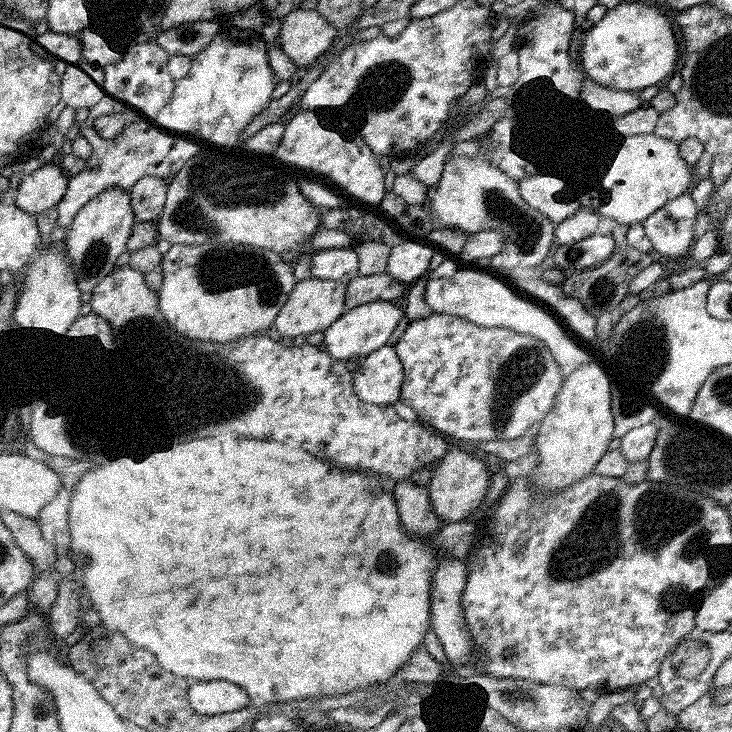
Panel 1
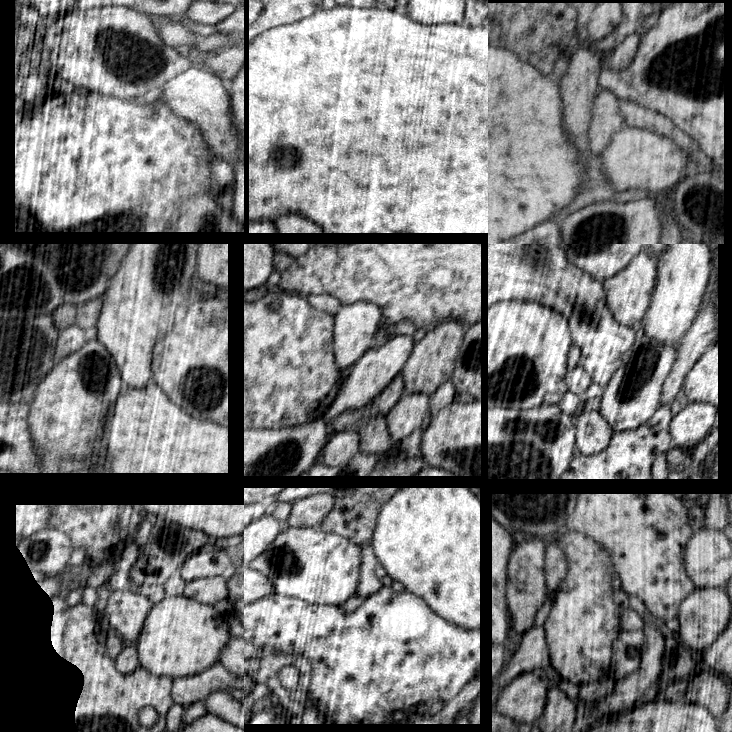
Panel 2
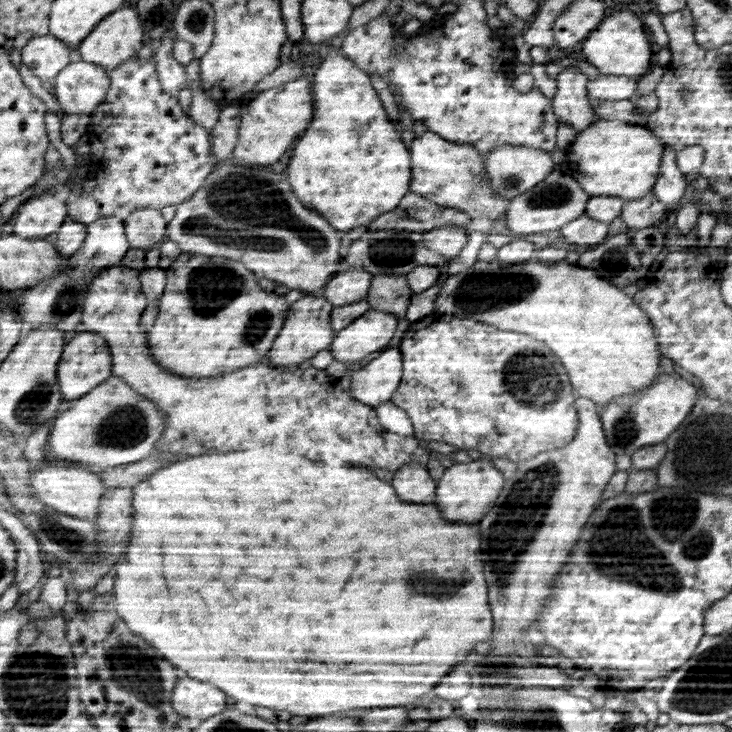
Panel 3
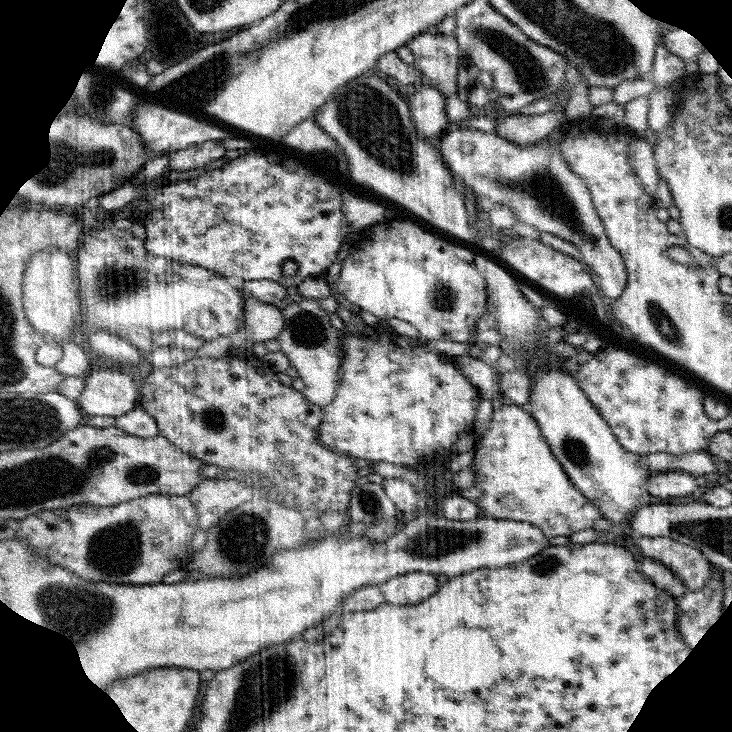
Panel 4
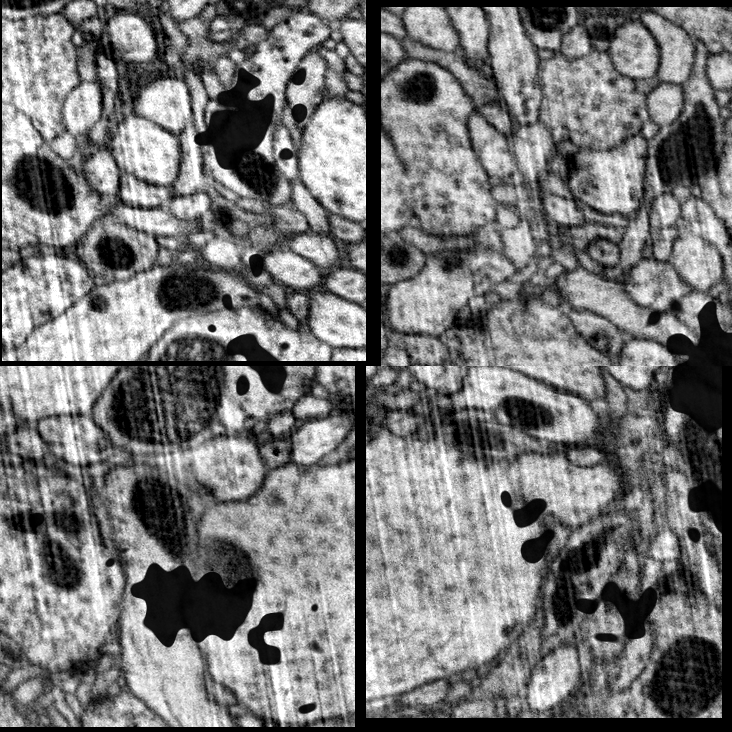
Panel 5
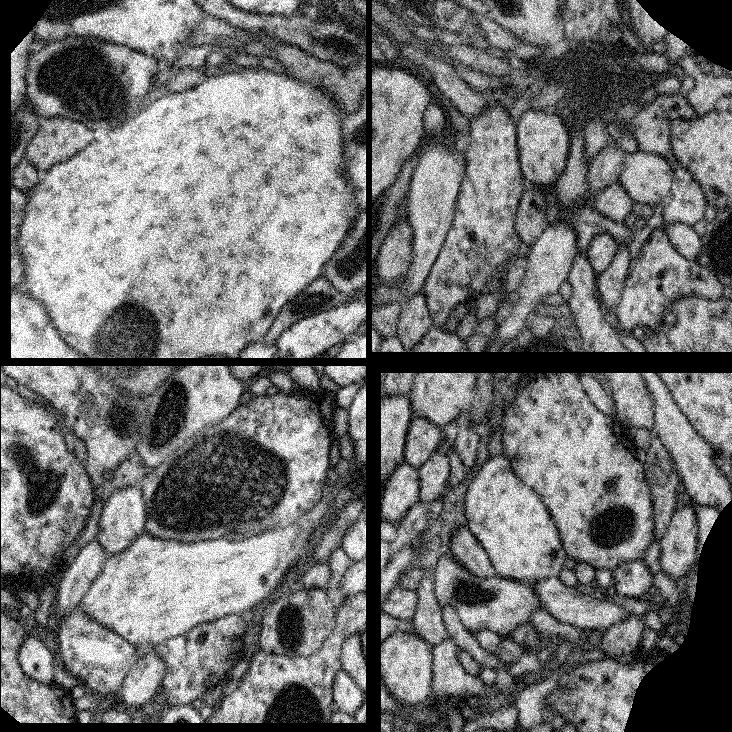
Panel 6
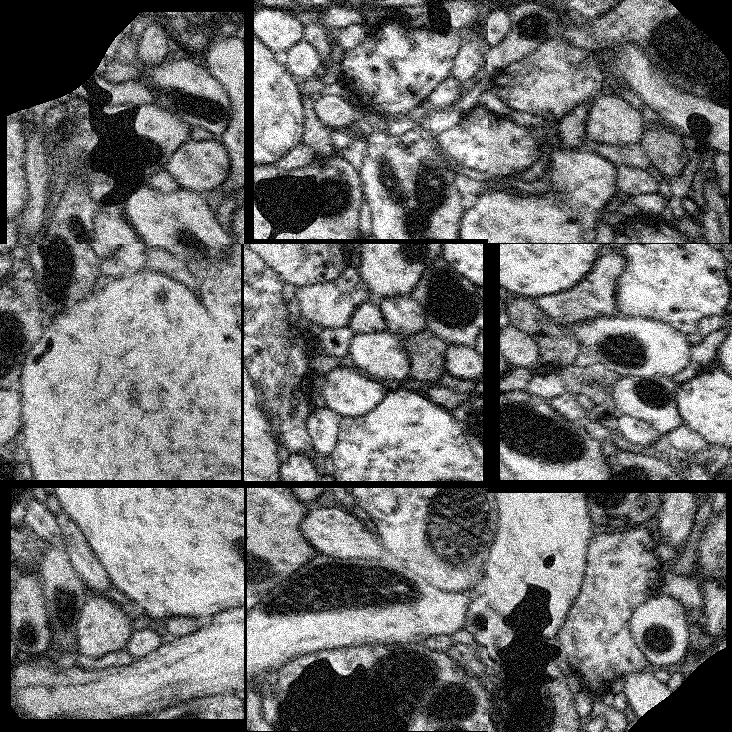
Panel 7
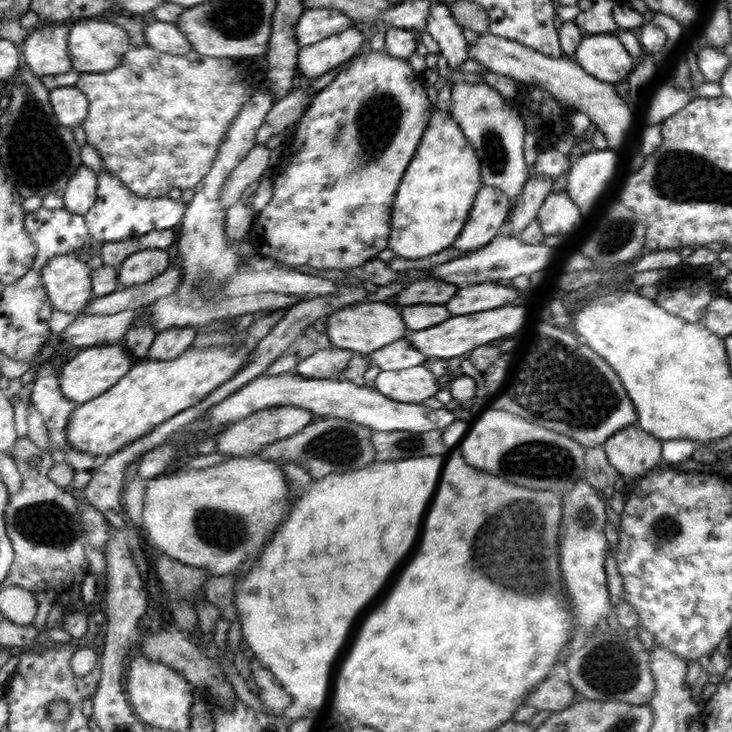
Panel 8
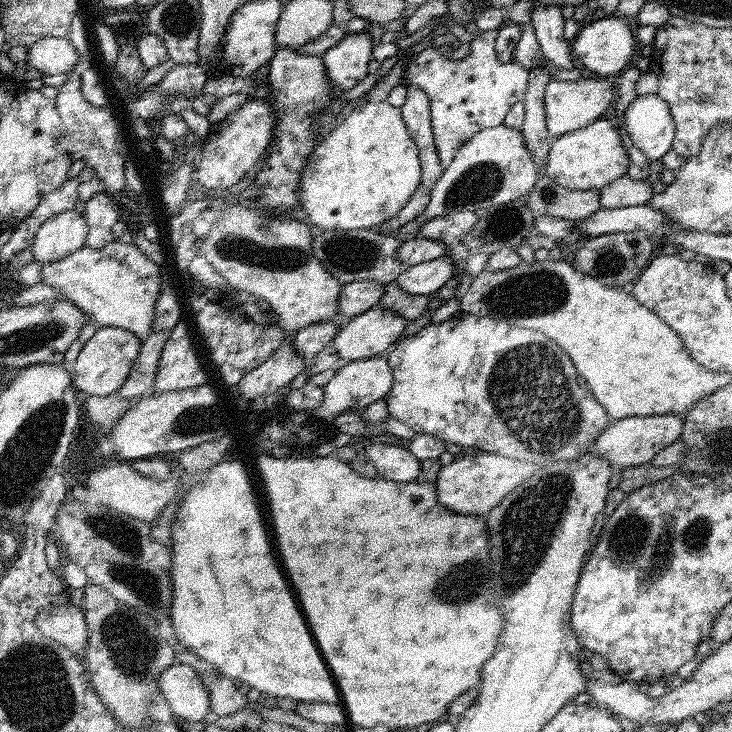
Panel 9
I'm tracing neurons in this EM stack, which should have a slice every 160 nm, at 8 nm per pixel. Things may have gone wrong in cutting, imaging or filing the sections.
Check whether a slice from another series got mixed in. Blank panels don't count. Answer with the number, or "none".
4

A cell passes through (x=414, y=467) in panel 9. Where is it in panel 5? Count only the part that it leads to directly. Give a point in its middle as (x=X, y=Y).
(x=311, y=442)

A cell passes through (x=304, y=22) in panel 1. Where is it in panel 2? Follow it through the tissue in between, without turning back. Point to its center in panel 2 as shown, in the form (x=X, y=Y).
(x=522, y=700)

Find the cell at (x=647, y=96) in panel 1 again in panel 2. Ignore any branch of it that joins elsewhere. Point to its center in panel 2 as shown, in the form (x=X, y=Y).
(x=219, y=704)

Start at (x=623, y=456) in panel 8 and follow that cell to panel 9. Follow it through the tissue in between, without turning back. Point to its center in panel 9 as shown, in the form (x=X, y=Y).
(x=635, y=441)

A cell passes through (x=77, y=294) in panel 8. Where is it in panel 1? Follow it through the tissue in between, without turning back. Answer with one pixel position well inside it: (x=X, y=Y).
(x=41, y=192)

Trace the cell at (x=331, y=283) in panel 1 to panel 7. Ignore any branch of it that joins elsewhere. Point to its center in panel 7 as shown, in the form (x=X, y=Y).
(x=336, y=306)

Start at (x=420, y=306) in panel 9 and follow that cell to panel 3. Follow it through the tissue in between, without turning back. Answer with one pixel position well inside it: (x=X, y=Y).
(x=388, y=293)

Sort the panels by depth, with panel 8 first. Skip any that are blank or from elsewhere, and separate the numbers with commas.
8, 6, 5, 9, 7, 3, 2, 1

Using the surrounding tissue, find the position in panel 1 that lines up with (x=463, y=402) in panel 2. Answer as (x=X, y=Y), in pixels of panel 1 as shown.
(x=286, y=262)

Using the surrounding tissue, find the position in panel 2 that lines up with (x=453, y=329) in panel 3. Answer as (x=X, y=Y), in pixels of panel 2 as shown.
(x=289, y=418)

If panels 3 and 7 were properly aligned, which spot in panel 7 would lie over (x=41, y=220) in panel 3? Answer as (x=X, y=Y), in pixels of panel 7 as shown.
(x=283, y=24)

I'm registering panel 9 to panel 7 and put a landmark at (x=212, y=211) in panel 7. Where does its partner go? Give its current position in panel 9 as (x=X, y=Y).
(x=151, y=380)

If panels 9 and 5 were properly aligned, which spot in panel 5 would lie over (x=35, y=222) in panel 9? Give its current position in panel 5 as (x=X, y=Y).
(x=725, y=233)

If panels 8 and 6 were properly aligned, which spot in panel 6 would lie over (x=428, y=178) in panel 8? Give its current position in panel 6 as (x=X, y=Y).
(x=521, y=530)

